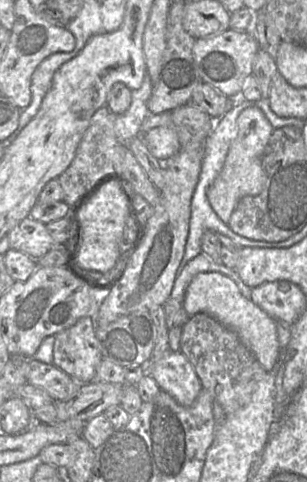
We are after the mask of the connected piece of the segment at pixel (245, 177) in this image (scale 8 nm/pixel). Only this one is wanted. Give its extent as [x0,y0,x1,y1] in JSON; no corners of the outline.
[207,106,274,222]

